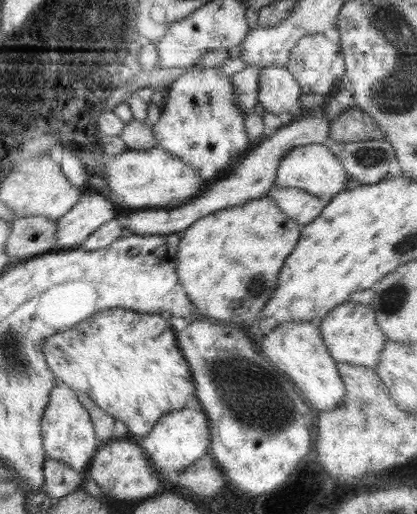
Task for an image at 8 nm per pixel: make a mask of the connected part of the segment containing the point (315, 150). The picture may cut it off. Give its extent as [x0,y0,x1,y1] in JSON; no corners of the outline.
[274,144,348,200]

